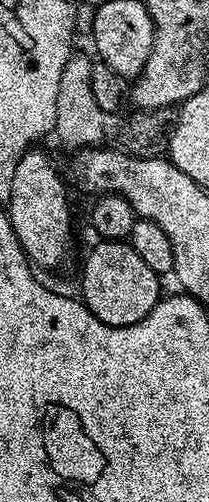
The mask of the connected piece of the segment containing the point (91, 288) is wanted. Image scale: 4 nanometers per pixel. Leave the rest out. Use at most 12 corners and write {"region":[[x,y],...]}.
{"region":[[128,242],[86,256],[81,299],[113,328],[159,307],[160,277]]}

